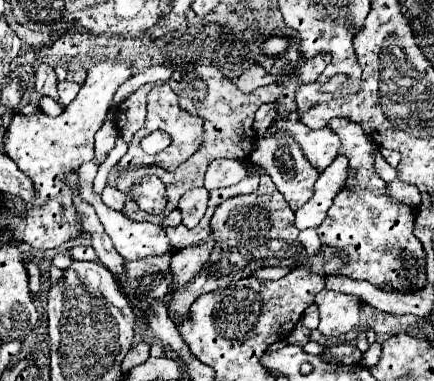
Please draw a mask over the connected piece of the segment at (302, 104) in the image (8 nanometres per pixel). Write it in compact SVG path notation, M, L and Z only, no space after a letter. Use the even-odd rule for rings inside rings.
M311 83L311 85L301 85L297 87L297 105L299 105L299 117L309 109L313 107L315 103L321 103L321 101L329 101L331 97L325 95L325 93L315 93L319 85L317 83Z

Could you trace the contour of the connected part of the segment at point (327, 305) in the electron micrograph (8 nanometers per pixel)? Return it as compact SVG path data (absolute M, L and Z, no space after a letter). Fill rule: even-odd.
M319 291L315 305L319 307L319 331L327 337L349 333L359 329L359 299L355 295L339 291Z

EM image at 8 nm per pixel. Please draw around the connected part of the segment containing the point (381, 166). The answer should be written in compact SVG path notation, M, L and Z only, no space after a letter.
M377 153L377 159L375 159L375 169L379 171L379 177L383 179L383 181L387 181L387 183L391 183L391 181L395 181L397 179L397 169L393 169L389 163L385 163L385 159Z

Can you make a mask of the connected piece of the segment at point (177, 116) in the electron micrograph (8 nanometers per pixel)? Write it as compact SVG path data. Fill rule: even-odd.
M167 83L165 85L155 85L153 91L149 93L149 99L147 99L147 121L145 121L145 127L135 133L133 141L129 143L127 155L119 161L117 167L119 169L133 169L133 167L139 167L139 165L161 165L161 167L169 165L169 171L173 171L173 169L177 169L181 165L181 161L187 161L199 149L201 141L203 141L203 119L183 111L179 107L179 103L177 103L177 95L173 93L173 89ZM157 129L167 131L171 135L171 145L167 149L163 149L161 153L157 153L157 155L147 155L139 147L139 141L143 139L143 135L147 135L149 131L157 131Z

